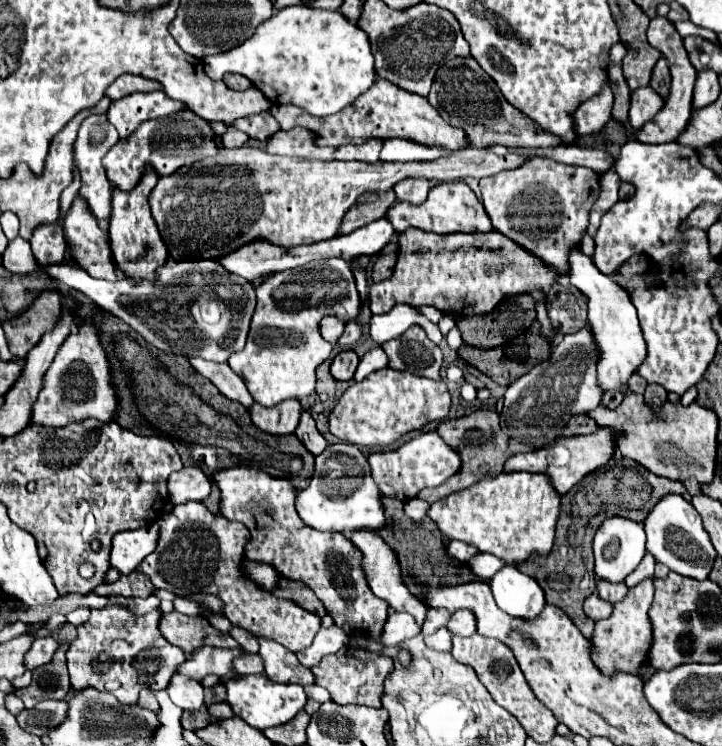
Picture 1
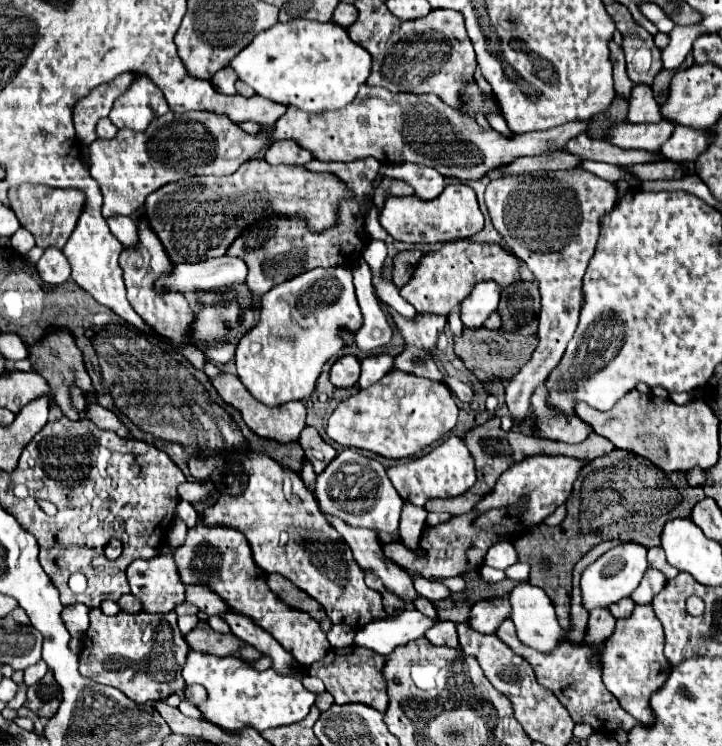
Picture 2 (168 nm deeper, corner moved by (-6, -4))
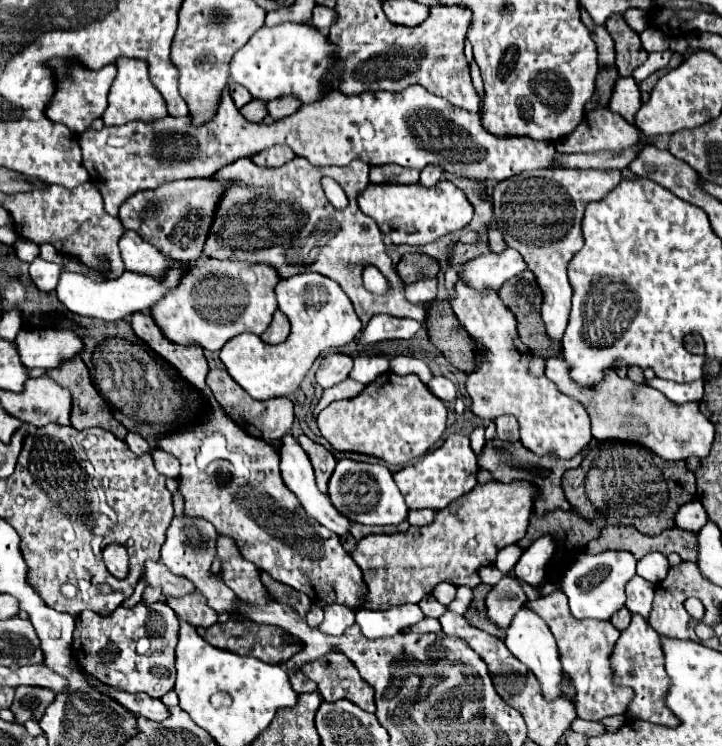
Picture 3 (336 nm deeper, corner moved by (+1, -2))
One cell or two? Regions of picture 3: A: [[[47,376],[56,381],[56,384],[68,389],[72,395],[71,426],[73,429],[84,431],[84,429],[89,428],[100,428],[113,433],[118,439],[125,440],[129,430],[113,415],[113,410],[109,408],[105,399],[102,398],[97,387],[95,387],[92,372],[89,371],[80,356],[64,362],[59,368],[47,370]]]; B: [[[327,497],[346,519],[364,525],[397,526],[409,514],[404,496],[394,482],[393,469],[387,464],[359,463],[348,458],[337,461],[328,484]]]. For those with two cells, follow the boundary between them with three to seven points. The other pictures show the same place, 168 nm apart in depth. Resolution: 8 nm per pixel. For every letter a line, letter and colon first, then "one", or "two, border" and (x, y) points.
A: one
B: one

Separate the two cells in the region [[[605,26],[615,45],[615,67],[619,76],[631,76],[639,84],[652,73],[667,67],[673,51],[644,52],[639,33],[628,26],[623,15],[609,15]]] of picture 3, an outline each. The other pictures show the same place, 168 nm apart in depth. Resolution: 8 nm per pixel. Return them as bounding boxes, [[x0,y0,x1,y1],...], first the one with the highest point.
[[605,14,649,76],[631,49,673,84]]

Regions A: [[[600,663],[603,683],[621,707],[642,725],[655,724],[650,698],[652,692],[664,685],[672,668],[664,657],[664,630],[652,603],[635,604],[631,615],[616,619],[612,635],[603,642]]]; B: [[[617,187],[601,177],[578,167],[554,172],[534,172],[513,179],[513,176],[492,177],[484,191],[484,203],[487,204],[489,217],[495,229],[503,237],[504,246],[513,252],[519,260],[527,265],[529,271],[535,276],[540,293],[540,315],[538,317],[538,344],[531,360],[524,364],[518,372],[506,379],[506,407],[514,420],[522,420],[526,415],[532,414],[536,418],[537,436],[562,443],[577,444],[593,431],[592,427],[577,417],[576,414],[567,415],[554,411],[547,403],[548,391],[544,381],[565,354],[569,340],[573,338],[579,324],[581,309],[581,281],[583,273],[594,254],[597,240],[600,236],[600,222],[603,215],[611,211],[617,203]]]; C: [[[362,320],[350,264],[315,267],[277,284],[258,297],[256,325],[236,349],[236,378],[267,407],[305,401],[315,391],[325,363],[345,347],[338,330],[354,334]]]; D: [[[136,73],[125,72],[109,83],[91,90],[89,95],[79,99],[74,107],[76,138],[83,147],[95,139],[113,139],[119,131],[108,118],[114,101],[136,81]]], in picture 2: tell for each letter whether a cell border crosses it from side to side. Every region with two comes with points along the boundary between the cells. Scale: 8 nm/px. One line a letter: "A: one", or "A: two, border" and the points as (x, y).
A: one
B: two, border (543, 384), (540, 384), (532, 392), (529, 407), (530, 413)
C: one
D: two, border (107, 117), (103, 116), (94, 127), (94, 133), (98, 138)

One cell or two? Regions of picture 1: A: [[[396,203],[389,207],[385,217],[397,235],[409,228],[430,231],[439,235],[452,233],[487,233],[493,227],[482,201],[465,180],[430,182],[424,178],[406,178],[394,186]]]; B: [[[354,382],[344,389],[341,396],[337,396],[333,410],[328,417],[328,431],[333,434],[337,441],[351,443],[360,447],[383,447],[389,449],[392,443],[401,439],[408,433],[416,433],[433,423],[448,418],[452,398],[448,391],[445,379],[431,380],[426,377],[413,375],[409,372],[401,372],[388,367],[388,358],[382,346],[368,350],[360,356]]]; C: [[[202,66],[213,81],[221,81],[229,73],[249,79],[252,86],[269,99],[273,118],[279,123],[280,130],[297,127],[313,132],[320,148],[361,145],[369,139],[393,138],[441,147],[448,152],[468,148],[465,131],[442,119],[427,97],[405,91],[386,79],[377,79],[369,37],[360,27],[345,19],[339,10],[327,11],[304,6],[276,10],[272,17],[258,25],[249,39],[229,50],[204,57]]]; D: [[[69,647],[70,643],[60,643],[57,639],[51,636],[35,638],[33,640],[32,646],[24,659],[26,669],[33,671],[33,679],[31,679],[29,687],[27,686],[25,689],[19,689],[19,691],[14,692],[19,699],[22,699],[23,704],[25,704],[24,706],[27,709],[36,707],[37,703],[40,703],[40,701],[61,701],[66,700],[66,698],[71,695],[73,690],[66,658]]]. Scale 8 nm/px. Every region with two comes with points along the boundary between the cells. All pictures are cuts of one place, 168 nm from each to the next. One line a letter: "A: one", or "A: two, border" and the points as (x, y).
A: two, border (435, 183), (420, 203), (412, 204), (397, 200)
B: two, border (387, 366), (374, 370), (360, 381), (354, 382)
C: two, border (376, 78), (367, 90), (343, 109), (325, 116), (313, 115), (293, 104), (272, 104)
D: two, border (60, 643), (50, 661), (32, 670)

